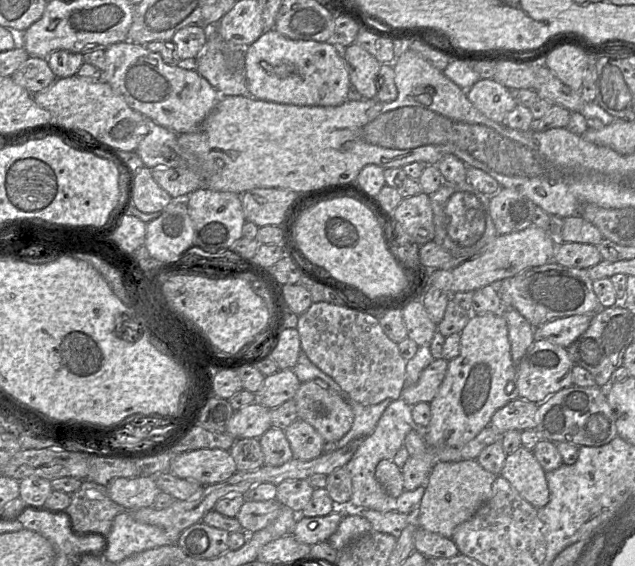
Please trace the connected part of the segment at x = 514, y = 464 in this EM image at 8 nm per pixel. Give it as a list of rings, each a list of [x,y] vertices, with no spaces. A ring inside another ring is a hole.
[[[520,446],[513,453],[507,454],[500,476],[536,509],[549,502],[546,472],[531,450]]]

